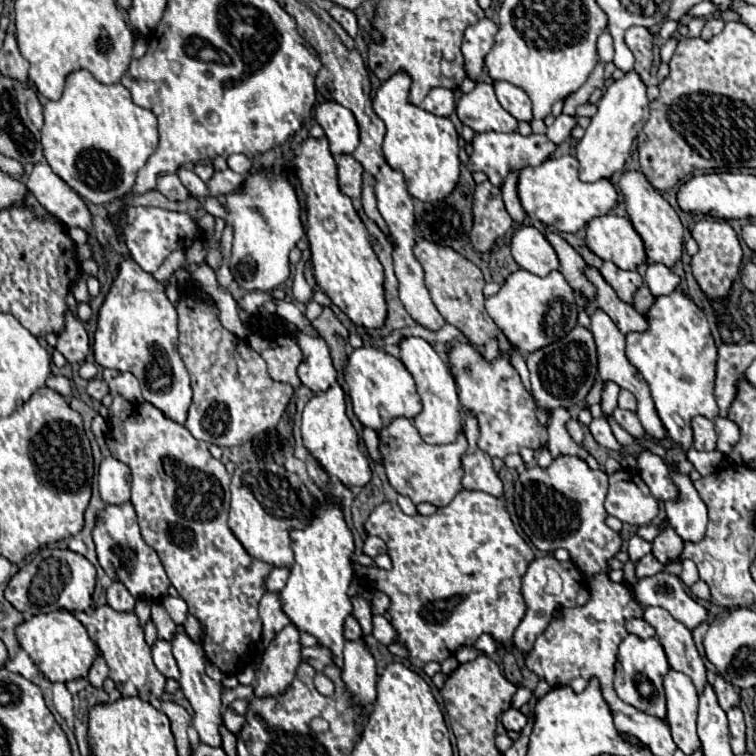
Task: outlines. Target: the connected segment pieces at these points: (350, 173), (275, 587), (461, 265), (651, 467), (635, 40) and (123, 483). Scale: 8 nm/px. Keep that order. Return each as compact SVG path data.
M335 155L339 167L339 187L341 191L357 201L361 197L361 173L363 167L353 155Z
M273 567L269 579L267 579L267 591L279 593L285 587L285 581L289 579L289 569L287 567Z
M425 239L417 241L415 257L425 271L425 285L431 293L431 299L447 323L457 327L469 339L471 345L487 345L487 341L491 341L491 339L503 341L501 329L493 323L493 319L487 315L487 311L483 307L485 297L481 291L483 291L485 279L477 265L467 261L457 251L429 243Z
M643 451L637 457L637 471L657 501L673 501L679 497L677 487L669 477L669 469L659 455L653 455L651 451Z
M631 27L624 37L625 43L635 55L635 67L639 71L651 69L653 55L653 36L645 27Z
M107 455L99 467L99 493L107 505L119 505L129 501L131 473L123 461L117 461L113 455Z

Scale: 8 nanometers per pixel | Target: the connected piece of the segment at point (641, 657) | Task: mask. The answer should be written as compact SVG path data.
M627 635L625 641L619 645L617 653L617 665L615 665L615 691L617 697L635 709L641 709L643 713L649 713L653 717L661 717L665 721L665 691L663 691L663 677L669 671L667 655L657 641L657 637L651 639L639 639L635 635Z

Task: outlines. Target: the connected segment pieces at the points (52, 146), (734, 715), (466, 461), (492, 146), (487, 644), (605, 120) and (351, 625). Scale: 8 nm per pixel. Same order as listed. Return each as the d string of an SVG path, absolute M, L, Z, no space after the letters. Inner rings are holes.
M85 69L67 75L61 99L47 101L43 115L41 143L49 167L91 203L111 203L127 195L135 185L137 171L157 145L155 115L135 105L131 93L121 83L99 83Z
M733 707L727 711L729 729L731 729L731 749L735 755L745 753L745 723L741 707Z
M465 413L463 433L469 441L467 455L463 457L463 469L465 469L463 487L475 489L475 491L485 491L493 497L499 497L503 493L503 483L493 469L491 457L477 447L477 419L471 413Z
M495 131L475 133L471 145L473 145L473 155L467 161L467 169L471 173L483 171L495 187L503 185L503 179L507 177L509 171L523 169L527 165L541 165L545 159L549 159L555 153L555 145L545 135L531 133L527 137L517 131L513 131L513 133L495 133Z
M481 635L481 637L477 639L475 647L477 647L481 653L487 653L487 655L493 655L493 653L499 649L497 641L495 641L491 635Z
M631 69L619 81L609 83L603 97L597 103L597 113L591 117L589 127L585 129L585 137L577 143L577 159L579 159L579 177L581 181L597 181L603 177L611 177L615 171L623 169L625 159L629 157L631 143L635 135L643 129L649 119L649 99L647 87L641 75Z
M349 615L345 619L343 635L345 635L345 639L359 639L361 637L361 627L359 627L359 623L357 623L357 619L353 615Z

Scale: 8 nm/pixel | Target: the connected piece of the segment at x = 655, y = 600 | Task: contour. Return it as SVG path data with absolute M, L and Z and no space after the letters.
M657 573L653 577L645 577L637 581L633 591L643 607L663 607L691 631L707 621L709 611L681 589L681 579L677 575Z

